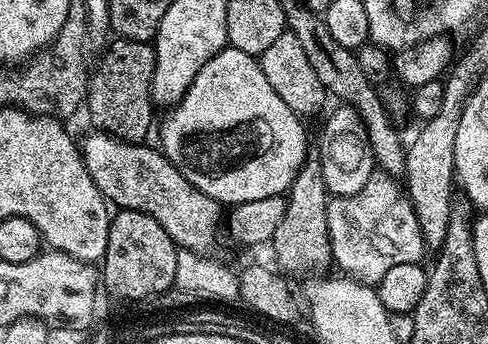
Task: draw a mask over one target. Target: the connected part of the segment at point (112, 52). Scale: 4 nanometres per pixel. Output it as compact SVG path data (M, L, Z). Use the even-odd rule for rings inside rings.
M114 39L114 44L101 56L97 69L87 80L87 109L94 129L108 132L128 144L146 139L149 127L154 127L153 71L155 54L152 43L144 40Z

